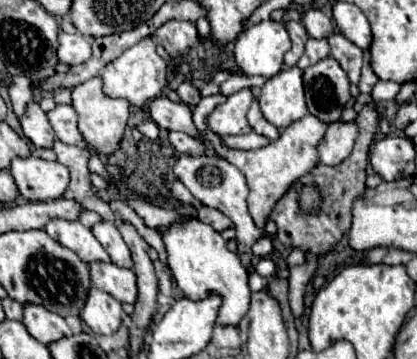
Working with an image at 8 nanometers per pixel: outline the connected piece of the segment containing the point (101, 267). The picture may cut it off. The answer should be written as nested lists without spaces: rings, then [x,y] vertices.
[[[96,261],[90,263],[90,279],[94,287],[110,293],[120,303],[136,301],[136,275],[132,269],[124,269],[114,263]]]

